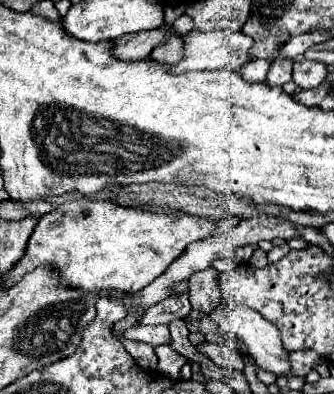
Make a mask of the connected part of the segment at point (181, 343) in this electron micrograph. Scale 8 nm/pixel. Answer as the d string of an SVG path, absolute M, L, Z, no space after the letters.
M173 320L173 322L169 324L169 330L171 330L171 346L173 346L175 350L179 350L183 356L187 356L189 360L201 364L201 360L203 360L205 356L201 356L201 354L195 350L195 346L191 346L191 342L187 340L189 330L187 330L185 322L183 322L183 320Z

